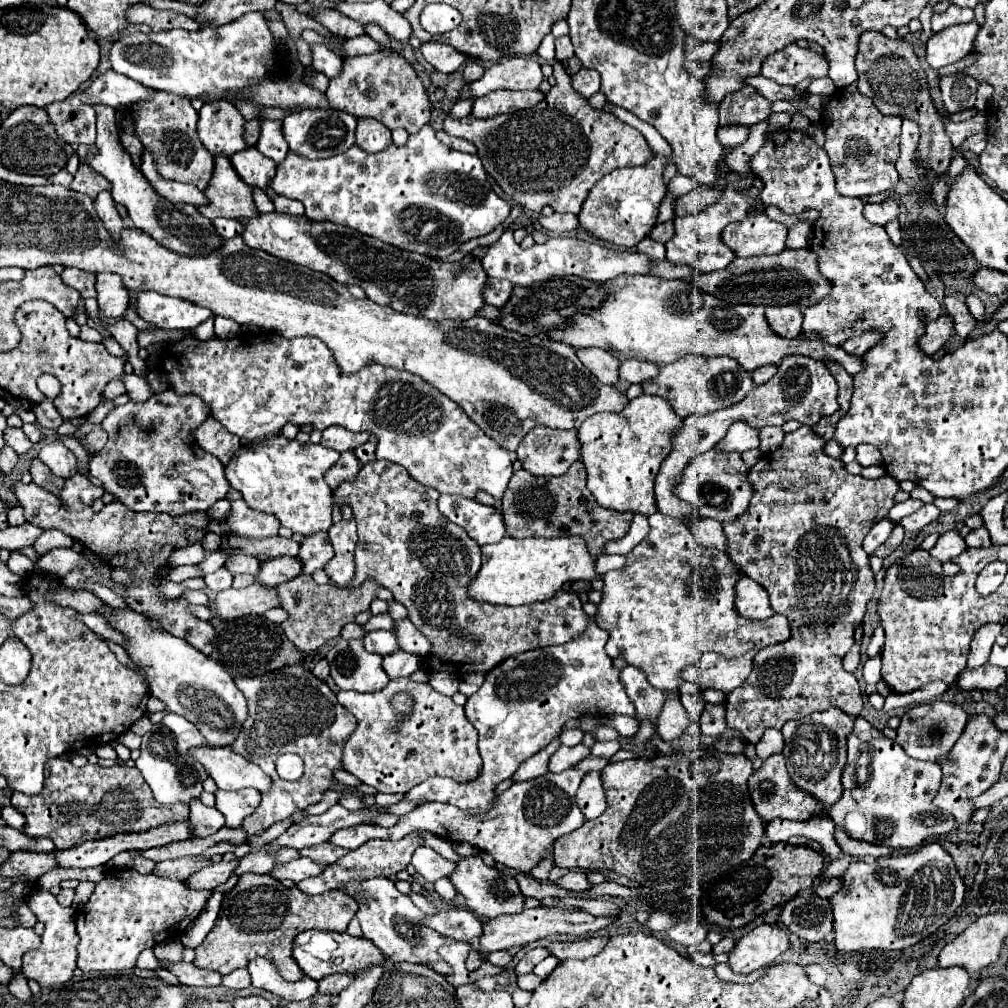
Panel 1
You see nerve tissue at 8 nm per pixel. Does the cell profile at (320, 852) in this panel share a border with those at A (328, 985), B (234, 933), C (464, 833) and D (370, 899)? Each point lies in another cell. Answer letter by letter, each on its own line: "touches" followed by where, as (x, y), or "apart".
A: apart
B: apart
C: touches (339, 845)
D: apart

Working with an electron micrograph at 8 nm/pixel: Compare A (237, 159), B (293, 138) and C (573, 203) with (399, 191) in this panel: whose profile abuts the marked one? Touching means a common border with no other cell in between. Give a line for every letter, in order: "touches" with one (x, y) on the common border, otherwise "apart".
A: touches (271, 179)
B: touches (321, 158)
C: touches (483, 166)

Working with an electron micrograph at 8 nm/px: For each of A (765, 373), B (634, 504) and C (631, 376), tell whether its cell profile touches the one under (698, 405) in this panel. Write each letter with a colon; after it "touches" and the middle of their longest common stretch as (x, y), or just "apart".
A: touches (753, 379)
B: touches (668, 403)
C: touches (654, 378)

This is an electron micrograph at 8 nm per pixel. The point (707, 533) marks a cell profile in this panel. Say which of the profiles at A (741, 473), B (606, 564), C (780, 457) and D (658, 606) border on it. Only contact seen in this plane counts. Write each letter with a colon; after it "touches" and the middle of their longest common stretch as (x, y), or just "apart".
A: touches (711, 519)
B: apart
C: touches (726, 537)
D: touches (709, 547)

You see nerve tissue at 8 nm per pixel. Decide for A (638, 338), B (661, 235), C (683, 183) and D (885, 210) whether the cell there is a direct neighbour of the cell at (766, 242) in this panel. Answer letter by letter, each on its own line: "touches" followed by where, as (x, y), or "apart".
A: touches (767, 254)
B: apart
C: apart
D: apart

